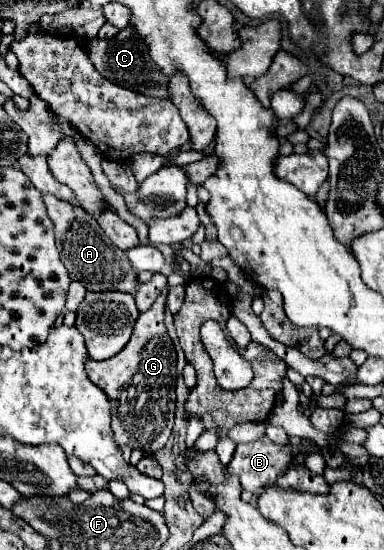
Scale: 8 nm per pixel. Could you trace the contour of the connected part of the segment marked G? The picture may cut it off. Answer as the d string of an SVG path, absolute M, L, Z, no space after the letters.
M165 289L159 299L139 315L135 323L135 331L131 335L131 343L107 361L93 361L89 359L85 363L85 371L89 379L101 387L111 401L111 429L115 433L115 441L125 441L125 445L135 445L143 449L147 455L159 451L173 429L175 419L175 347L173 341L167 335L167 329L163 325L163 311L167 301Z

